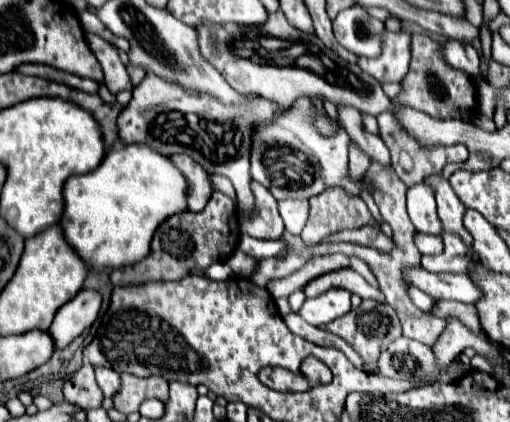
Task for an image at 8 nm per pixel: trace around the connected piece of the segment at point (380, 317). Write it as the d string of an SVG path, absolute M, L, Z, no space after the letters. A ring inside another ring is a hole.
M363 300L361 306L349 310L345 316L321 326L323 330L329 330L333 332L335 336L343 338L345 342L349 342L349 346L363 358L365 362L365 368L369 374L377 374L377 360L379 360L379 352L387 350L387 346L399 338L403 334L401 330L401 322L399 322L399 316L397 312L389 306L389 304L383 304L383 302L377 302L377 300Z

